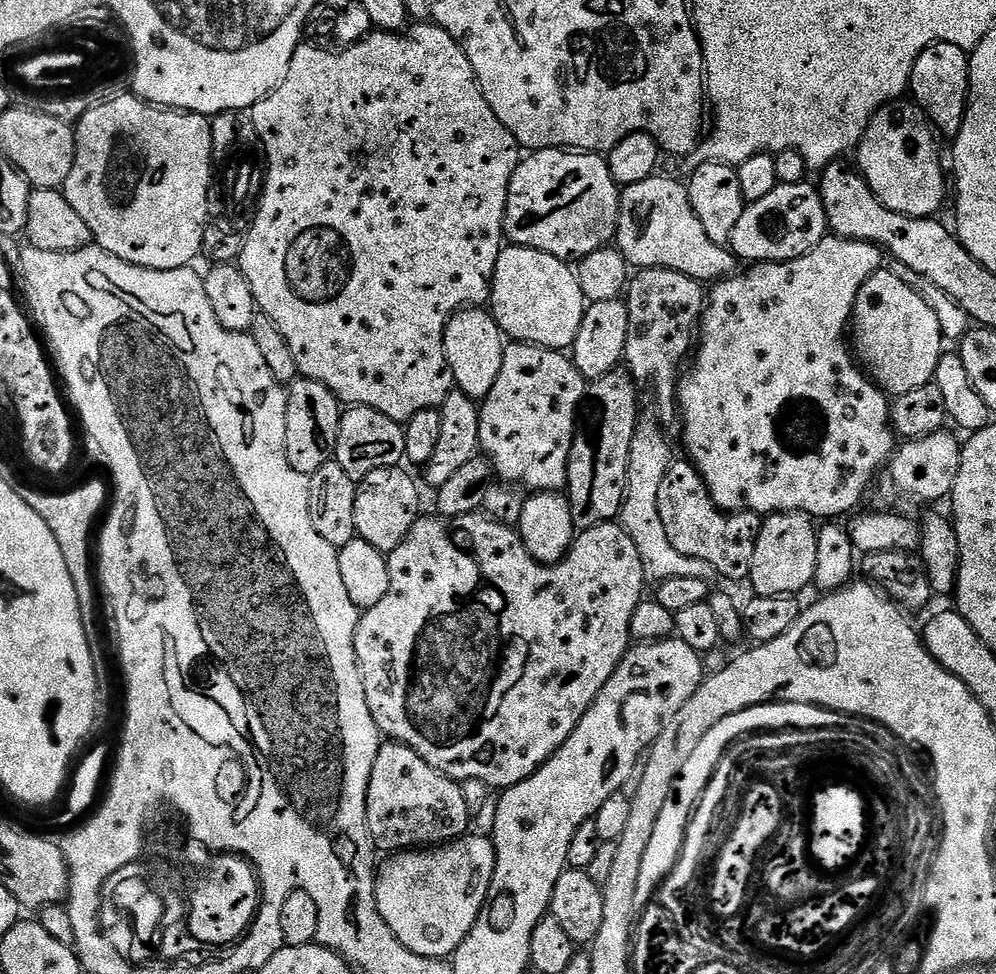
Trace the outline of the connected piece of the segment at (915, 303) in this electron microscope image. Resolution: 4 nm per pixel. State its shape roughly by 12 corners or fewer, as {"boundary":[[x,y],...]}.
{"boundary":[[872,273],[850,321],[871,379],[933,383],[940,316],[902,277]]}

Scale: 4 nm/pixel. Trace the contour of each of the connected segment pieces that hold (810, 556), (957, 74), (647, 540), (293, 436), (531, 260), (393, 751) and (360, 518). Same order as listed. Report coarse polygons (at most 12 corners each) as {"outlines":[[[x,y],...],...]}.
{"outlines":[[[803,512],[761,523],[750,585],[796,596],[816,579],[818,528]],[[931,44],[911,99],[948,138],[968,109],[969,53]],[[655,403],[640,409],[619,523],[649,581],[717,579],[670,546],[658,490],[674,462]],[[293,380],[286,458],[313,476],[336,455],[342,405]],[[508,246],[490,311],[505,337],[571,349],[586,301],[579,275]],[[381,743],[368,833],[384,854],[469,831],[460,784]],[[404,466],[374,470],[354,498],[356,535],[385,554],[422,516]]]}

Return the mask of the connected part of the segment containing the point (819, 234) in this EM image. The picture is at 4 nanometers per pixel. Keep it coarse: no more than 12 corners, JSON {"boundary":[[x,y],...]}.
{"boundary":[[815,183],[745,207],[730,251],[793,260],[829,235]]}

